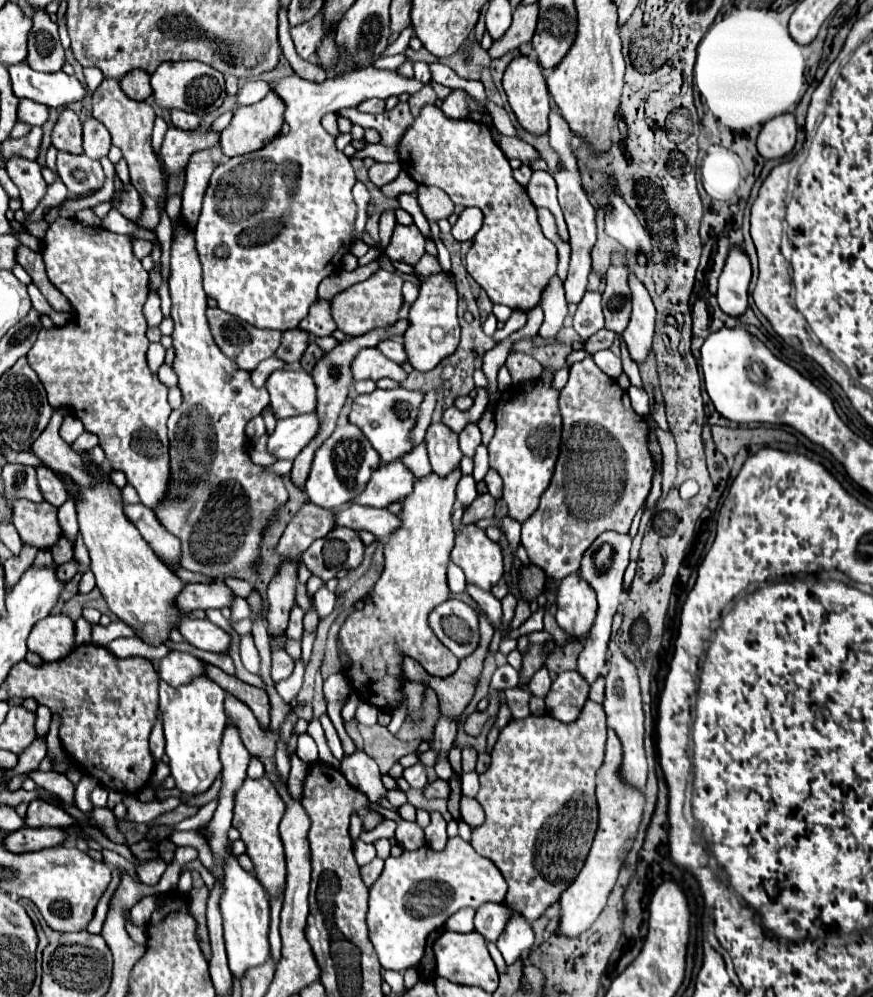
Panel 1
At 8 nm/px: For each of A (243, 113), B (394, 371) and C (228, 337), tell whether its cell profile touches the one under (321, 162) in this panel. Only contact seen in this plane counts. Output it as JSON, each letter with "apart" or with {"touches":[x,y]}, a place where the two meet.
{"A":{"touches":[254,151]},"B":"apart","C":{"touches":[246,321]}}

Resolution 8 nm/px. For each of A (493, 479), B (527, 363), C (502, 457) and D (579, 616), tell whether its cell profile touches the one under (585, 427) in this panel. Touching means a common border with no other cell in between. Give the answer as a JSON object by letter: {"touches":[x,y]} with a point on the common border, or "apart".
{"A":"apart","B":"apart","C":{"touches":[556,459]},"D":{"touches":[568,574]}}

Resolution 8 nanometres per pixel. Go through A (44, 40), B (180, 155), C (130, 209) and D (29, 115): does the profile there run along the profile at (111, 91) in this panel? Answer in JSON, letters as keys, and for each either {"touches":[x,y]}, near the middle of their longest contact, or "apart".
{"A":"apart","B":{"touches":[161,166]},"C":{"touches":[139,200]},"D":"apart"}

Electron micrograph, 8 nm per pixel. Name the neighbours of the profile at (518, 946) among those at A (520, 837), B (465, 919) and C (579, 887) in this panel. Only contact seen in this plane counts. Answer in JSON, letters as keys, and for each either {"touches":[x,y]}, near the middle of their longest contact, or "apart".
{"A":{"touches":[522,916]},"B":"apart","C":"apart"}

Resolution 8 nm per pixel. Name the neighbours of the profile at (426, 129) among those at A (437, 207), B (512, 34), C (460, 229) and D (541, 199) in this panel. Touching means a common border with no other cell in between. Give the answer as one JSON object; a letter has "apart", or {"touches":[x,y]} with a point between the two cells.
{"A":{"touches":[439,188]},"B":"apart","C":{"touches":[482,218]},"D":{"touches":[529,198]}}

